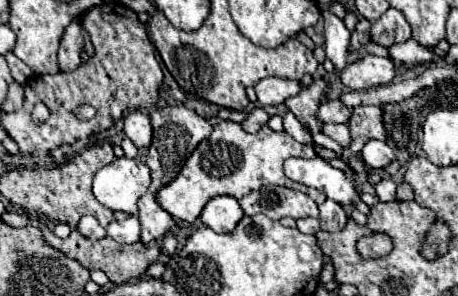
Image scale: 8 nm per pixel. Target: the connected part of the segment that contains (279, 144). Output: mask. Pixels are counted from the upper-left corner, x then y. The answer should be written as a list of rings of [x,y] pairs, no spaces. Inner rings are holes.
[[[221,121],[215,125],[211,137],[203,139],[197,145],[197,149],[187,159],[181,173],[157,193],[157,201],[175,219],[181,219],[187,223],[195,223],[197,217],[201,215],[205,203],[217,195],[229,195],[229,197],[239,199],[265,185],[283,185],[289,189],[299,189],[299,191],[307,193],[317,205],[321,205],[325,201],[323,191],[311,189],[307,185],[295,183],[289,177],[285,177],[283,163],[289,157],[311,159],[311,157],[317,157],[317,153],[313,151],[313,147],[297,143],[285,131],[273,131],[271,127],[265,125],[259,133],[251,135],[235,121]]]

